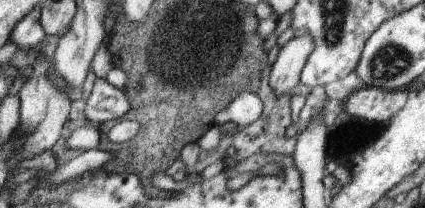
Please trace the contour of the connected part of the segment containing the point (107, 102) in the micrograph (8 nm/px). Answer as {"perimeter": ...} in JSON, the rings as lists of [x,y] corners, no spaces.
{"perimeter":[[[97,78],[84,112],[93,125],[101,125],[123,117],[130,111],[130,107],[124,90],[113,87],[106,79]]]}

